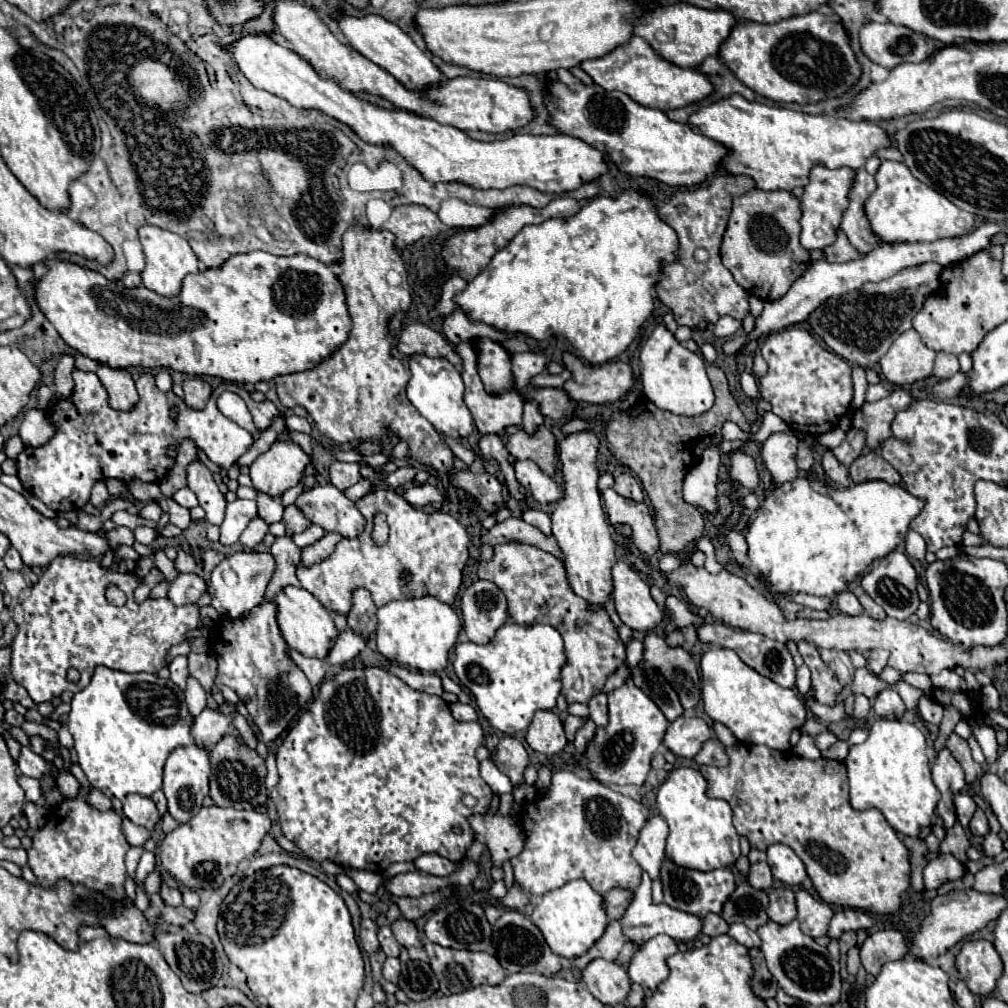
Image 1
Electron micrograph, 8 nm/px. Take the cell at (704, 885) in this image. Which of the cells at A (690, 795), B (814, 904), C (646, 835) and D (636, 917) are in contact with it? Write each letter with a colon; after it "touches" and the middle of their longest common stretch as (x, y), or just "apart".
A: touches (696, 868)
B: apart
C: touches (660, 867)
D: touches (683, 911)

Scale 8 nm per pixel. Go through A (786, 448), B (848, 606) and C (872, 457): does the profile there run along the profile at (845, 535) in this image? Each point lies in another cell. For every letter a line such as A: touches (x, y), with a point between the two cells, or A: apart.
A: touches (788, 481)
B: touches (840, 591)
C: touches (877, 479)

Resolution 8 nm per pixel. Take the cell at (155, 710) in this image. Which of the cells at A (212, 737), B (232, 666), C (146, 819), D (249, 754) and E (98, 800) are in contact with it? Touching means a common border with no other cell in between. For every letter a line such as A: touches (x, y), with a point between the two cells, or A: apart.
A: touches (191, 729)
B: apart
C: touches (137, 794)
D: apart
E: touches (102, 792)

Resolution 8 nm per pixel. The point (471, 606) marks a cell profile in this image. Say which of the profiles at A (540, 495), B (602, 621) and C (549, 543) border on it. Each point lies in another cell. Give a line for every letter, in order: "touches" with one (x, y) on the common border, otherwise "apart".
A: apart
B: touches (500, 591)
C: apart

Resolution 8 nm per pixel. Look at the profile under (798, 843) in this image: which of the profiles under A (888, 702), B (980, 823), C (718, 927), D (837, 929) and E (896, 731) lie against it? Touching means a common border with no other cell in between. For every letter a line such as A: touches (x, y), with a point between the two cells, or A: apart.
A: apart
B: apart
C: apart
D: touches (855, 908)
E: touches (869, 807)

